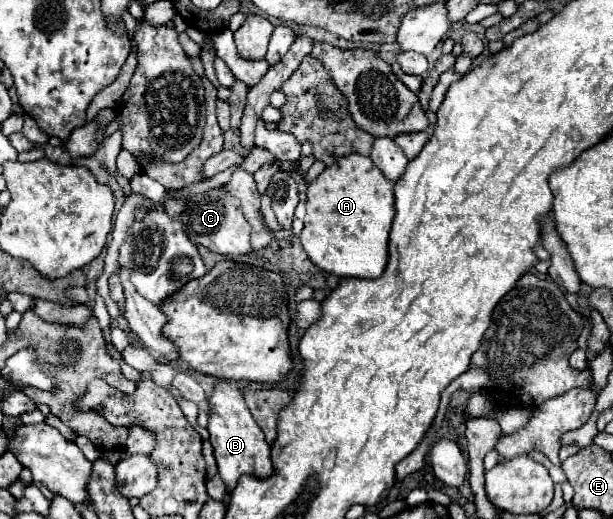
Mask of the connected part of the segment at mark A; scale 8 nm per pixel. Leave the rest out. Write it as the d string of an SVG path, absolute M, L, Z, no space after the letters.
M349 154L325 168L307 188L305 228L299 234L309 260L339 278L379 278L389 260L389 230L395 216L393 184L371 158Z

